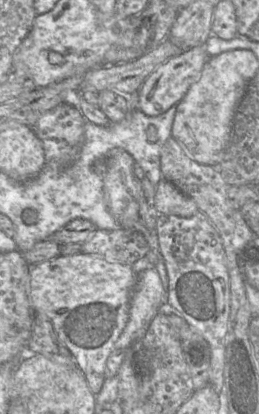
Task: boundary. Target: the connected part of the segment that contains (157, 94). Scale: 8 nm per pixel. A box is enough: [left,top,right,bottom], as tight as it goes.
[128,45,209,116]

